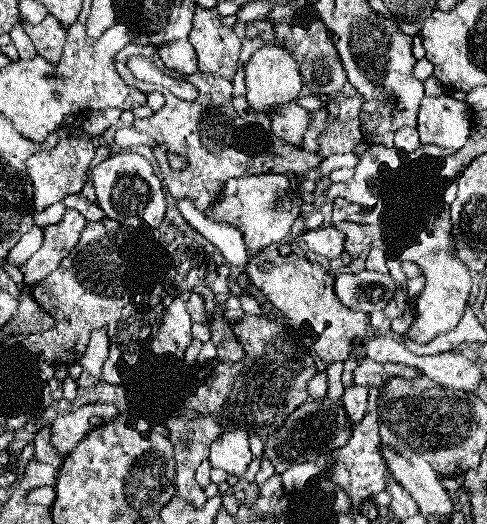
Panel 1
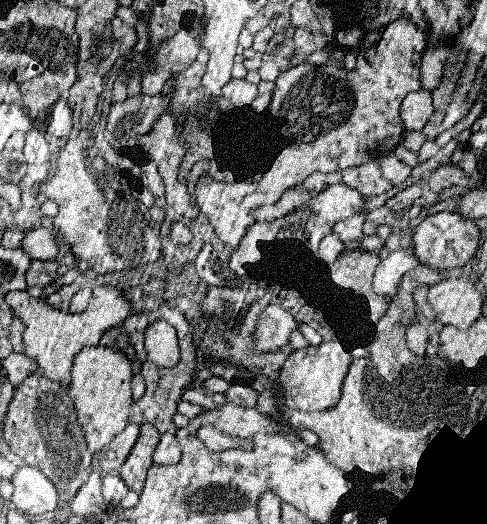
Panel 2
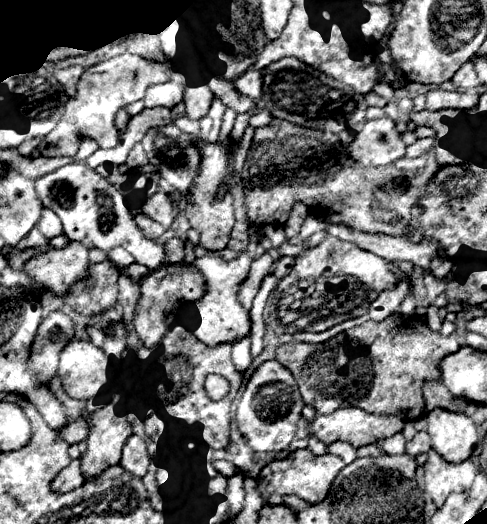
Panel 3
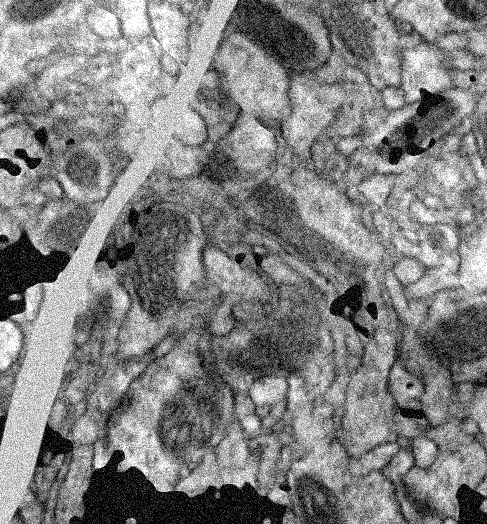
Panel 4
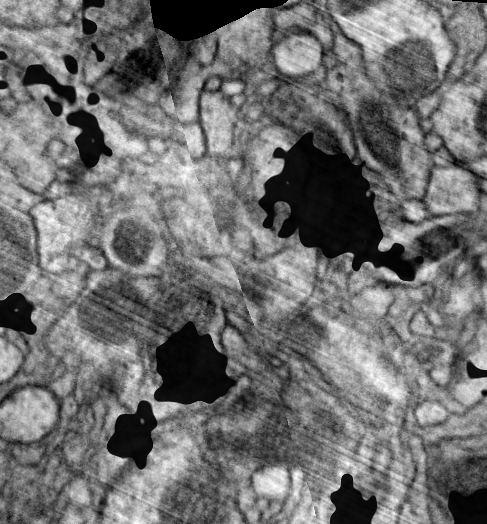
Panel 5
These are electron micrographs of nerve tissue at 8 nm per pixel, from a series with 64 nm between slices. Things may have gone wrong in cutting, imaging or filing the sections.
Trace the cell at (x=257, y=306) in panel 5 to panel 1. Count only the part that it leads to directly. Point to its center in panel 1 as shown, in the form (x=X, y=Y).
(x=229, y=240)

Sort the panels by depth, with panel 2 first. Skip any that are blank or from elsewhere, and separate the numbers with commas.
2, 4, 5, 1, 3

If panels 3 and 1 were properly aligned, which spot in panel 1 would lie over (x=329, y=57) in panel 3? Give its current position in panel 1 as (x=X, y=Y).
(x=326, y=472)

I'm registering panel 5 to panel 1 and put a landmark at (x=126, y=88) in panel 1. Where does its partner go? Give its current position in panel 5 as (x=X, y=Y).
(x=125, y=135)

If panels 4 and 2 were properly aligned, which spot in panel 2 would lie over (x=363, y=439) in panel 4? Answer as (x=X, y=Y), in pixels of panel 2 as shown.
(x=179, y=2)

